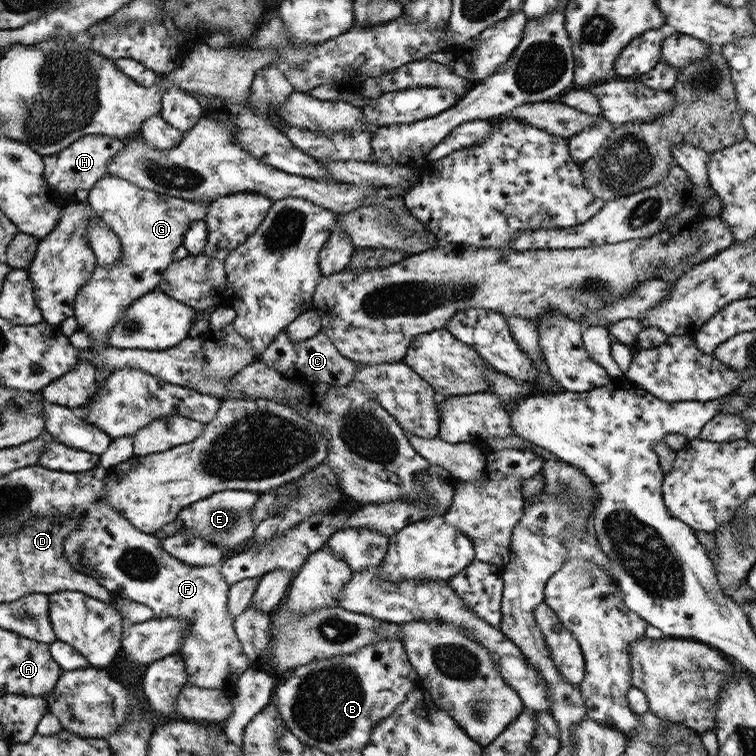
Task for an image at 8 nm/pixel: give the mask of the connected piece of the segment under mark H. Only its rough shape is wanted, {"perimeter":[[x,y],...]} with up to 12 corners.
{"perimeter":[[88,135],[44,157],[50,185],[86,202],[124,143]]}

